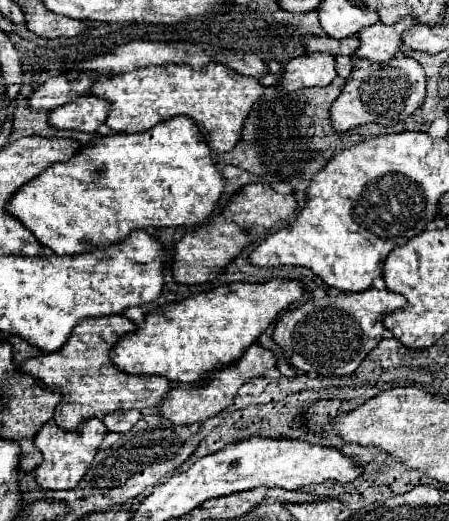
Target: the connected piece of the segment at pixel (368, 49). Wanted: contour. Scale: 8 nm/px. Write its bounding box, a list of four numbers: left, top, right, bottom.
[354,17,416,63]

